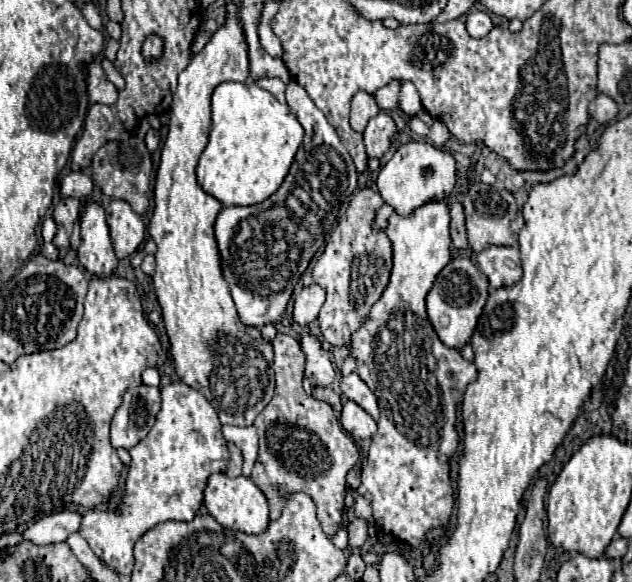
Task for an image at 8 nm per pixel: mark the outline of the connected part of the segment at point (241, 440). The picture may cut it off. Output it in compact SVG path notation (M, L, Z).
M224 425L222 427L224 439L232 441L244 457L244 465L242 465L242 475L250 477L256 455L258 455L258 433L256 427L232 427L232 425Z

